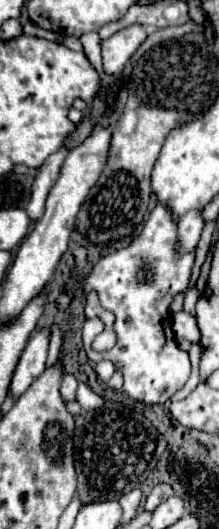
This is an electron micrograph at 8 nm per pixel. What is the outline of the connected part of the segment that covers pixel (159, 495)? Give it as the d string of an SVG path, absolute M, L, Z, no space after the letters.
M167 483L155 485L153 491L149 493L149 497L145 499L145 511L155 511L155 507L157 507L161 501L165 501L167 497L171 497L171 495L175 495L175 491L173 491L171 485L167 485Z

